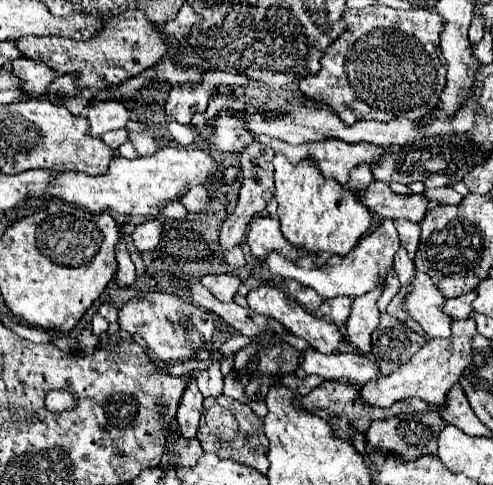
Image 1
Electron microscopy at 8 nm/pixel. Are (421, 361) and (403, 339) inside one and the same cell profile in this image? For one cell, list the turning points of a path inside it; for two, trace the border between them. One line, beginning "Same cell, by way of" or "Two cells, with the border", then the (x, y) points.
Two cells, with the border (380, 376), (391, 375), (391, 373), (394, 373), (399, 367), (407, 363), (423, 347), (427, 337)

